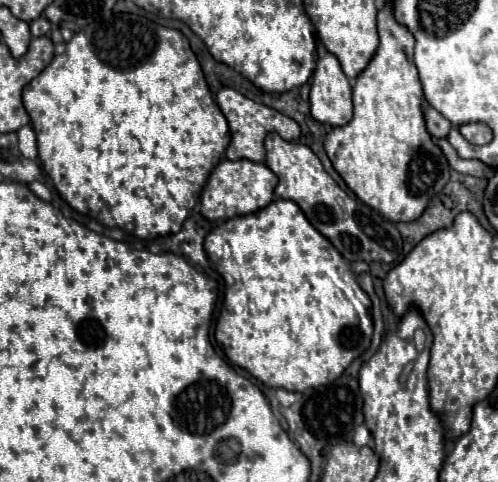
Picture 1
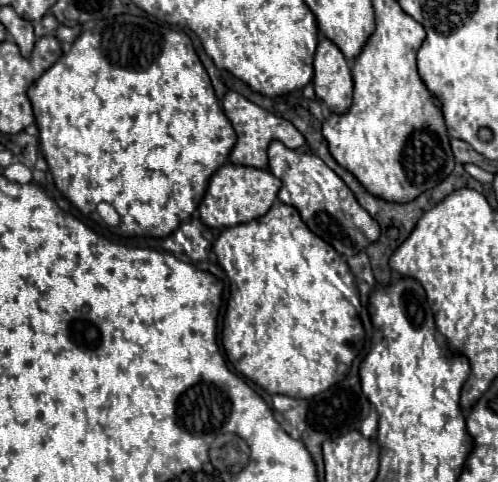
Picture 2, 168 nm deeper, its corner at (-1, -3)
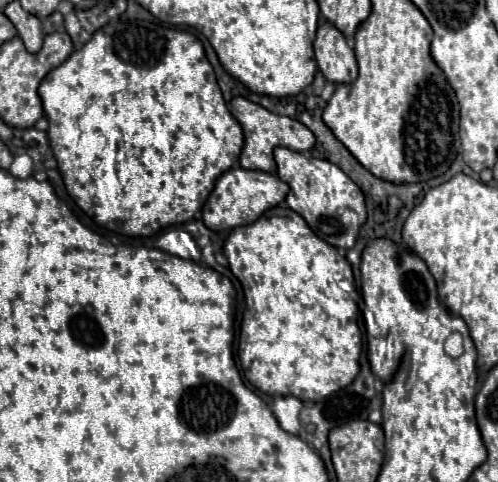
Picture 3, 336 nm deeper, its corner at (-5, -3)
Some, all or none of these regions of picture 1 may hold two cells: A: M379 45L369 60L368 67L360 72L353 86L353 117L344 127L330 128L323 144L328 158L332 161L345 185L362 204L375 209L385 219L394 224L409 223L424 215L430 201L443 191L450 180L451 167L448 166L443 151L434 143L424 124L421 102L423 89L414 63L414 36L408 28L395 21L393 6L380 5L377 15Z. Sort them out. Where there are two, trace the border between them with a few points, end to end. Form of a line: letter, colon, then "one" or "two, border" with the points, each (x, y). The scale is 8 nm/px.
A: one

